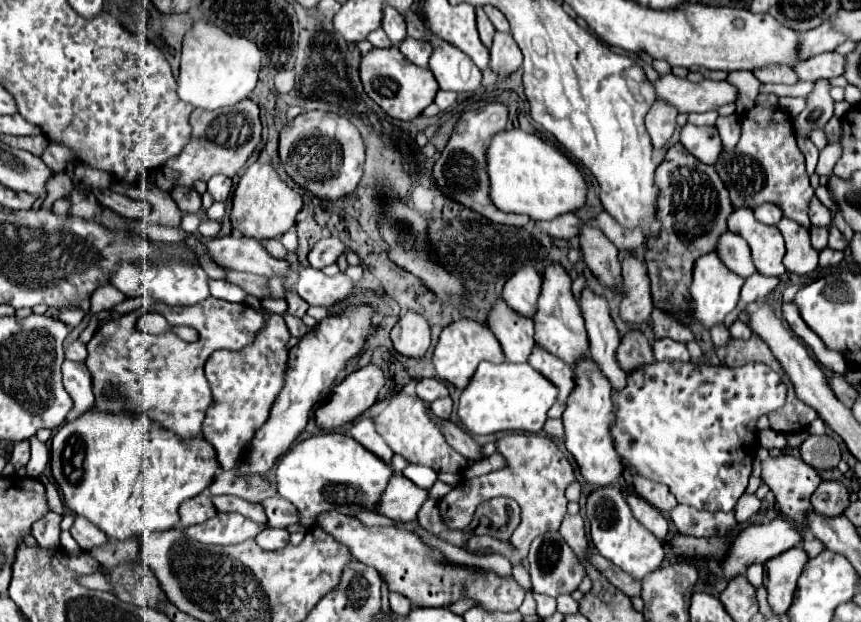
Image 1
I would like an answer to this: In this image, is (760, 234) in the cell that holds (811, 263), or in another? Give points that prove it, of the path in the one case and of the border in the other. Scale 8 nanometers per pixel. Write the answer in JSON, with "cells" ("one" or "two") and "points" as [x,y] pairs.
{"cells":"two","points":[[777,227],[781,231],[781,234],[783,235],[785,241],[786,252],[785,257],[783,258],[783,264],[785,265],[786,273]]}

